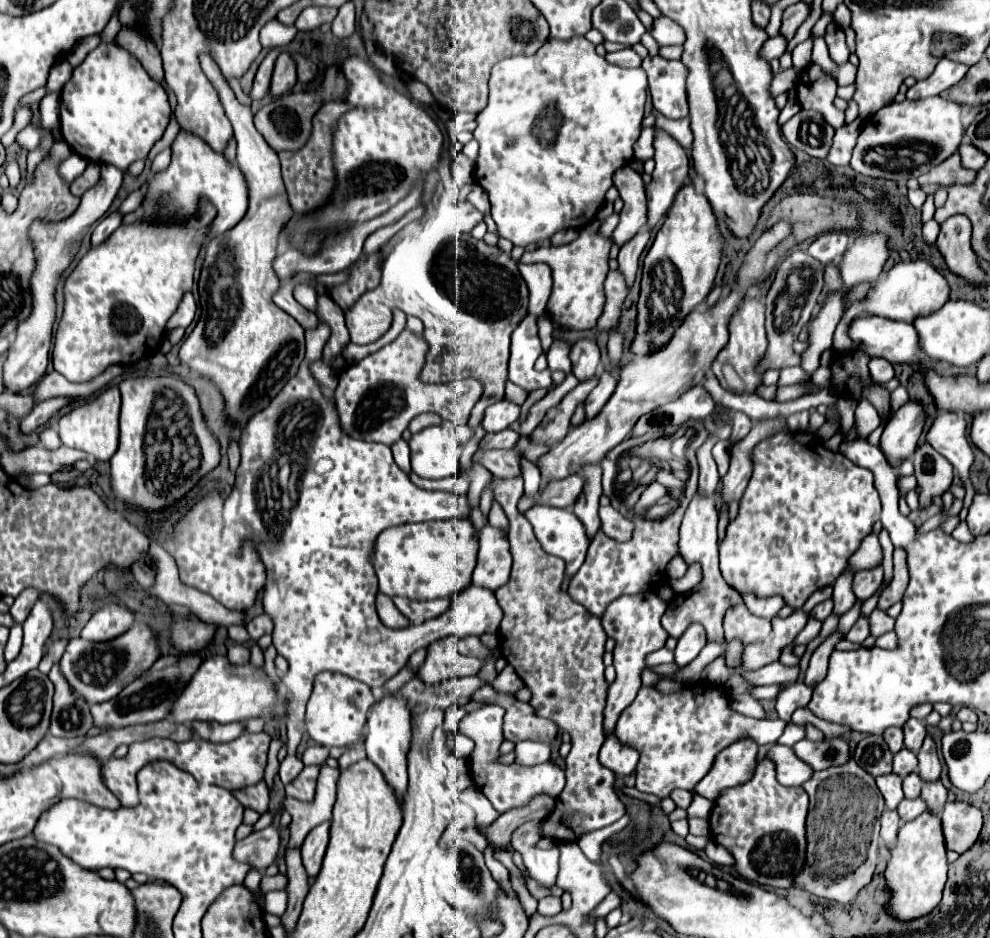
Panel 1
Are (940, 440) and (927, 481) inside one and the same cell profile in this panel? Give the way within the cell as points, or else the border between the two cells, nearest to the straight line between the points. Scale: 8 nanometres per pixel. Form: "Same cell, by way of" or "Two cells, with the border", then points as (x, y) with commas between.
Two cells, with the border (926, 443), (952, 463), (956, 477)

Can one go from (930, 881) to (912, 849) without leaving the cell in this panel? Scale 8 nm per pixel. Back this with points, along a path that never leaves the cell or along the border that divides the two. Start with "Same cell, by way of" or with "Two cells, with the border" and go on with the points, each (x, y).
Same cell, by way of (916, 873)

